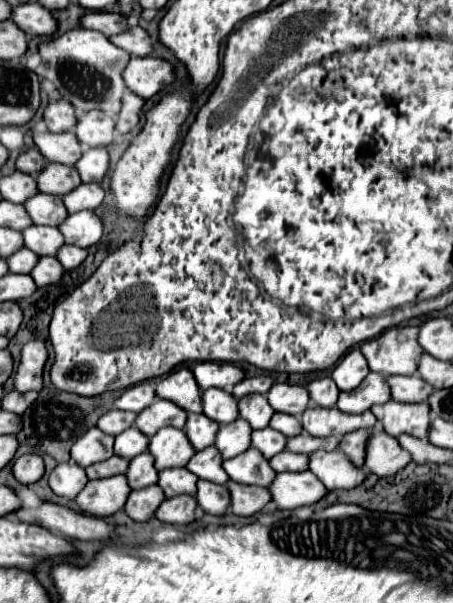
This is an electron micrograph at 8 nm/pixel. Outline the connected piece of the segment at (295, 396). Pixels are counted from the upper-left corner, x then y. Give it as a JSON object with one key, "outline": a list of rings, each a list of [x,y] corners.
{"outline":[[[275,383],[267,393],[267,399],[275,411],[299,417],[309,405],[309,391],[301,385]]]}

